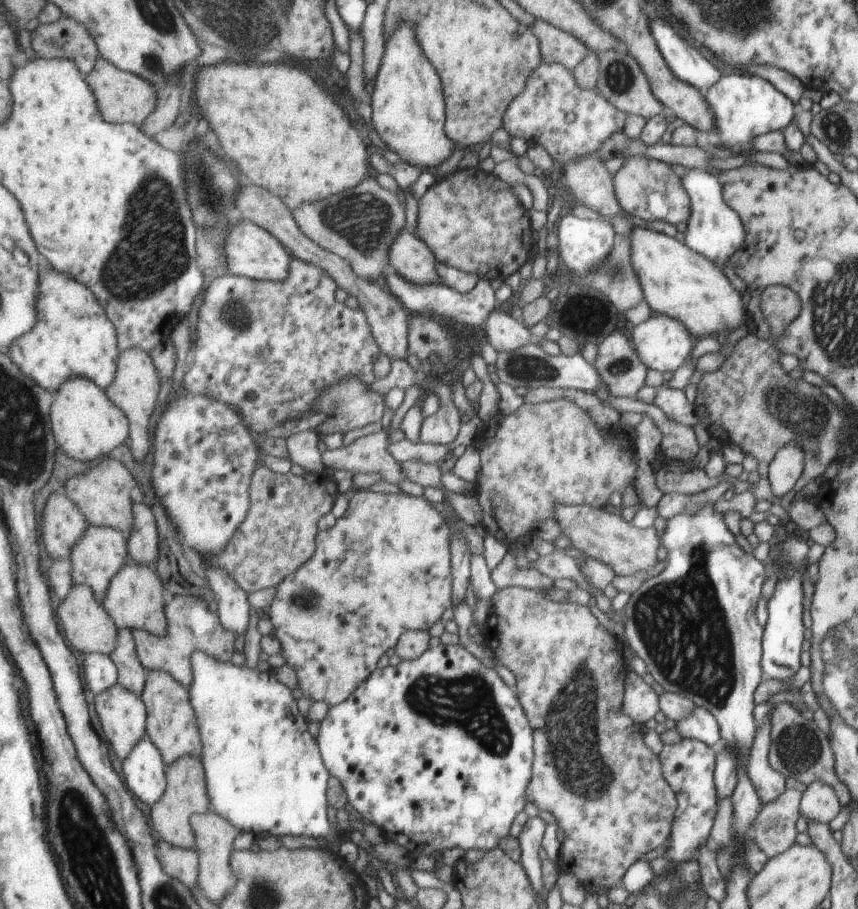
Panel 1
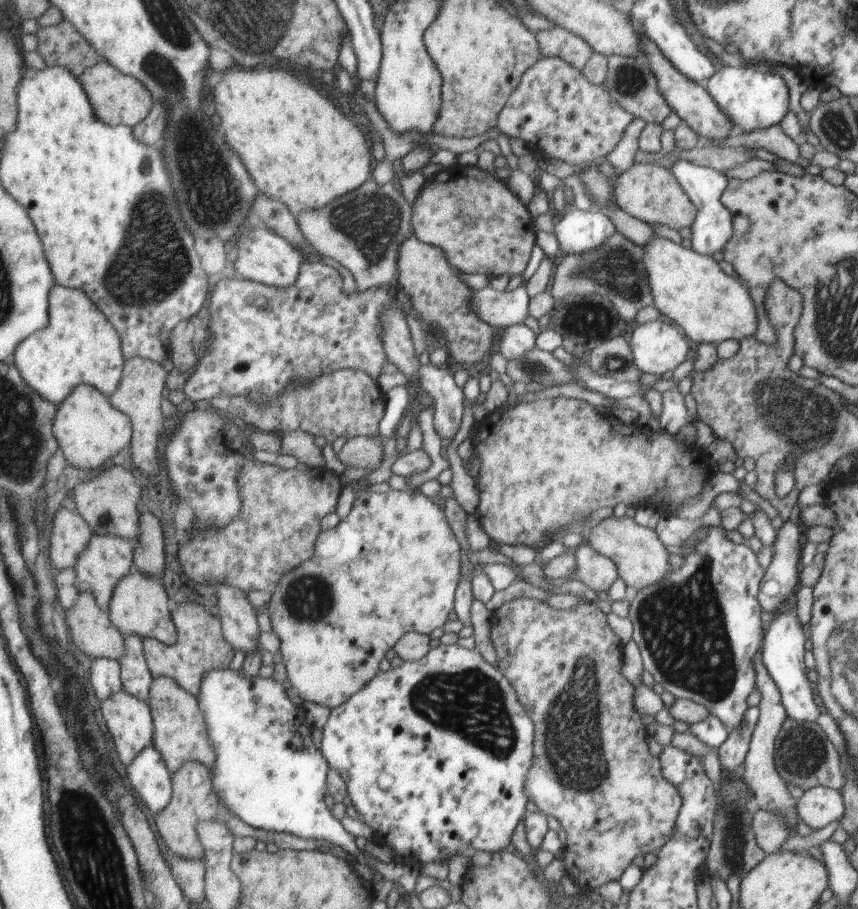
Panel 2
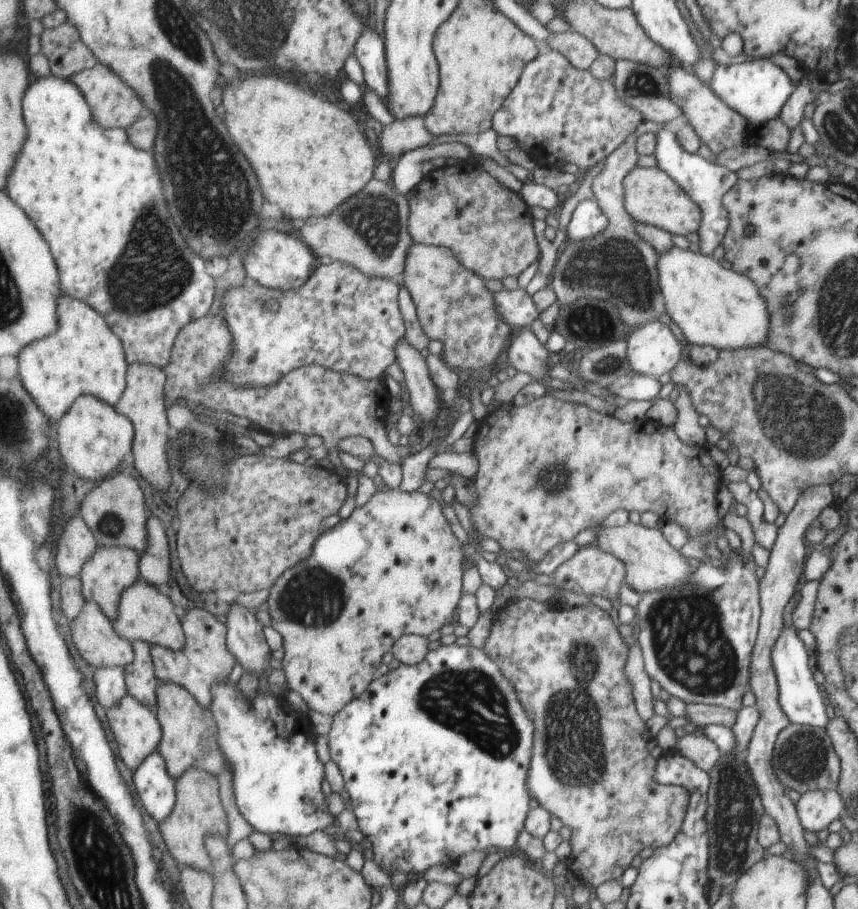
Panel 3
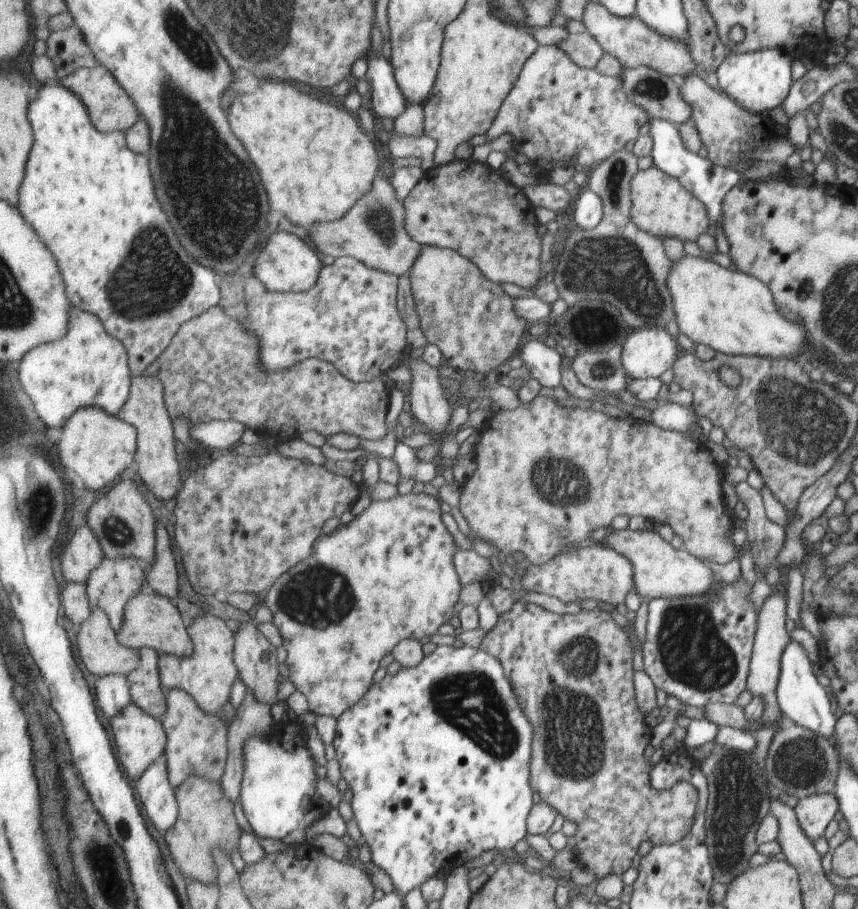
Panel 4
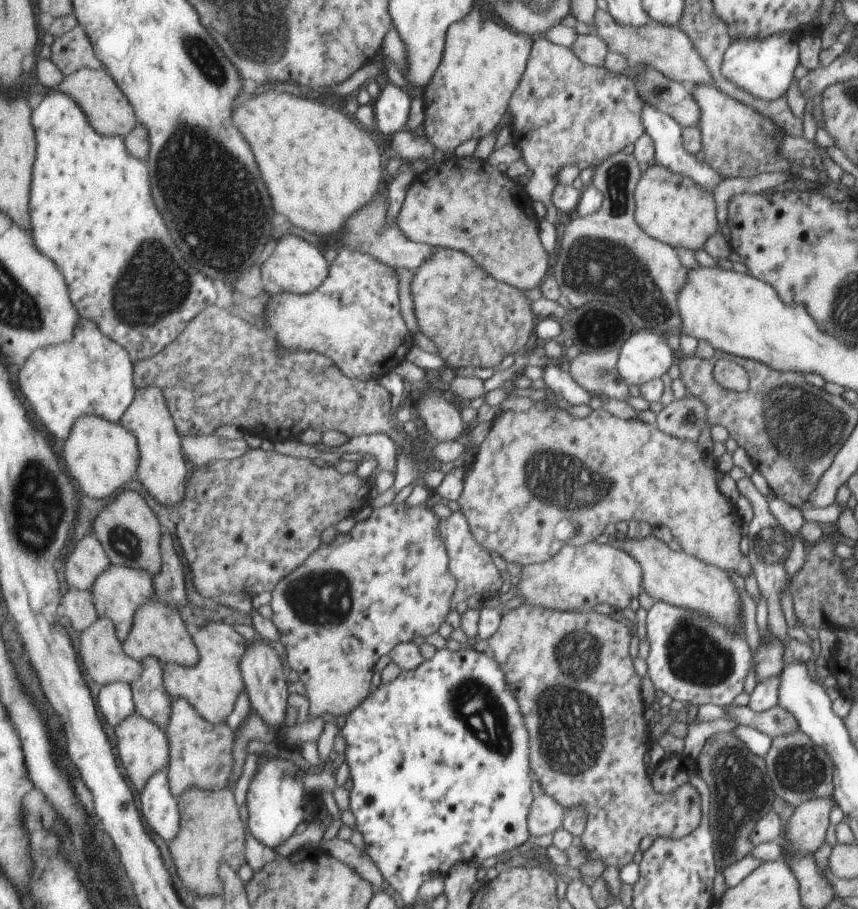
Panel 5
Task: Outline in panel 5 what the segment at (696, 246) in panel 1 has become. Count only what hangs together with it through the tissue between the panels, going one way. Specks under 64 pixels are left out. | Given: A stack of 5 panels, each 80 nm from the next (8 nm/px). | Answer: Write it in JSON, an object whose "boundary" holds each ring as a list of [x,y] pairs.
{"boundary":[[[642,101],[641,116],[643,117],[644,132],[651,138],[654,153],[650,164],[661,165],[669,169],[672,173],[680,174],[682,177],[688,177],[700,189],[712,194],[713,188],[724,179],[721,173],[711,168],[705,161],[699,161],[688,150],[684,148],[683,127],[677,121],[674,121],[669,115],[657,110],[653,105],[647,105]]]}

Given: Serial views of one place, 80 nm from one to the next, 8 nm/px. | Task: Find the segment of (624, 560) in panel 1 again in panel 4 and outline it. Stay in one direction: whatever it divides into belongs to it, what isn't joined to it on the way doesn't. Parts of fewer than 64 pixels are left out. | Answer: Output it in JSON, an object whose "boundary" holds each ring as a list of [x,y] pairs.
{"boundary":[[[626,527],[618,531],[609,528],[602,544],[613,549],[616,553],[620,553],[621,556],[626,557],[631,562],[632,580],[635,581],[633,588],[634,592],[636,592],[640,598],[645,600],[653,597],[681,598],[687,595],[700,595],[707,591],[710,592],[710,595],[714,593],[714,591],[710,590],[710,584],[717,578],[711,576],[711,570],[709,570],[707,566],[703,566],[697,558],[689,556],[686,550],[673,550],[653,528],[630,530]]]}

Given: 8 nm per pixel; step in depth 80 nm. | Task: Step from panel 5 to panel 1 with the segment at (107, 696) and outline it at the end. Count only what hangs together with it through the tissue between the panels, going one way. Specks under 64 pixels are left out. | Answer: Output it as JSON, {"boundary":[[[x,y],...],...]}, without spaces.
{"boundary":[[[85,653],[83,665],[86,685],[95,696],[118,683],[119,671],[109,655]]]}

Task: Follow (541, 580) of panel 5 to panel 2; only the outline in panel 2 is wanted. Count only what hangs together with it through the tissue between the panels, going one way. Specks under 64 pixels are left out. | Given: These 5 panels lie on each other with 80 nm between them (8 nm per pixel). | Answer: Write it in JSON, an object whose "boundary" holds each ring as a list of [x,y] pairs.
{"boundary":[[[584,542],[574,553],[575,572],[566,580],[577,580],[595,592],[605,592],[615,582],[617,568],[608,557],[597,554]]]}

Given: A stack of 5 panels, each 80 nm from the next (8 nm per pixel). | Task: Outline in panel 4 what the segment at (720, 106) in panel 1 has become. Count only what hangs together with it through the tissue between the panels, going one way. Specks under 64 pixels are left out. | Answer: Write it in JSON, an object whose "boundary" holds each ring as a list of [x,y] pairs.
{"boundary":[[[763,49],[759,52],[725,57],[716,68],[718,90],[736,101],[747,112],[766,119],[763,114],[781,106],[789,92],[793,82],[790,77],[790,63],[795,58],[795,55],[781,49]]]}

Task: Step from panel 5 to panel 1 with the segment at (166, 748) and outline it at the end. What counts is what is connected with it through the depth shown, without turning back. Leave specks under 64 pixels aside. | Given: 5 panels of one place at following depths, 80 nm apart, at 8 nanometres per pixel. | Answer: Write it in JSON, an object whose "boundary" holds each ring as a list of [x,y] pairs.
{"boundary":[[[121,683],[114,684],[110,689],[94,697],[94,706],[102,726],[102,730],[117,757],[125,760],[133,747],[147,736],[148,710],[144,700],[132,690],[126,689]]]}

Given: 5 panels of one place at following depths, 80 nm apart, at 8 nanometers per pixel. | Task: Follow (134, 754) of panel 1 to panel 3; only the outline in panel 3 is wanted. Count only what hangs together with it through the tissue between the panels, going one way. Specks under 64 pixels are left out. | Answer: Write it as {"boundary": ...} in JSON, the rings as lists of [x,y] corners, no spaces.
{"boundary":[[[160,751],[152,752],[136,768],[132,781],[141,796],[142,806],[155,821],[164,821],[175,810],[176,781]]]}

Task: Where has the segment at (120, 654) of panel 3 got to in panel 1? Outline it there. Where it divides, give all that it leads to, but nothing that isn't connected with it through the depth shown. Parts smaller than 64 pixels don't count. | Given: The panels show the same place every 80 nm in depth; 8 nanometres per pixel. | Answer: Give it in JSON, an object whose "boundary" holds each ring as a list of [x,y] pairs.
{"boundary":[[[75,584],[68,597],[60,601],[56,610],[63,634],[76,650],[82,653],[103,653],[109,655],[116,650],[119,628],[108,609],[96,599],[94,590],[88,584]]]}

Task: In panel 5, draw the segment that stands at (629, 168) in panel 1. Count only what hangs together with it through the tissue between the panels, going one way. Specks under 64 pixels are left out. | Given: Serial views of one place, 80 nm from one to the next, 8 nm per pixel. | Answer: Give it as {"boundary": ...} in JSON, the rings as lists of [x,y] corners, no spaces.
{"boundary":[[[649,164],[635,188],[635,221],[650,237],[666,245],[703,250],[707,237],[717,230],[715,203],[711,193],[700,189],[688,177],[672,173],[661,165]]]}

